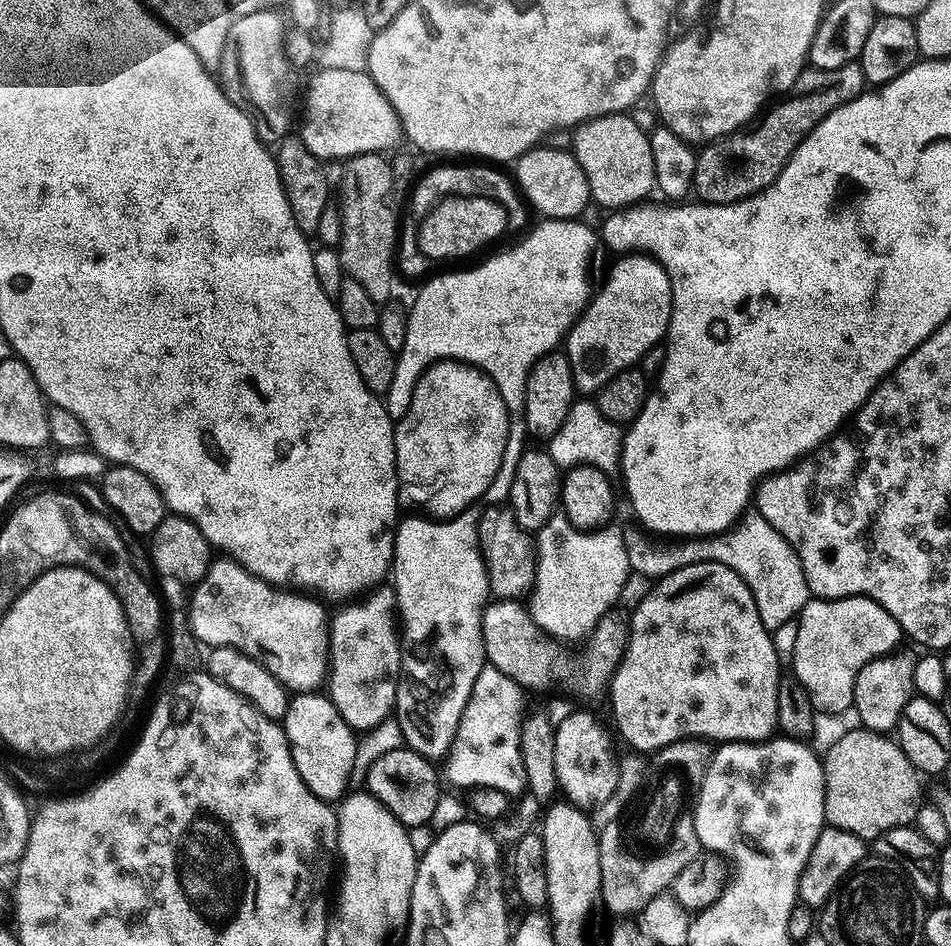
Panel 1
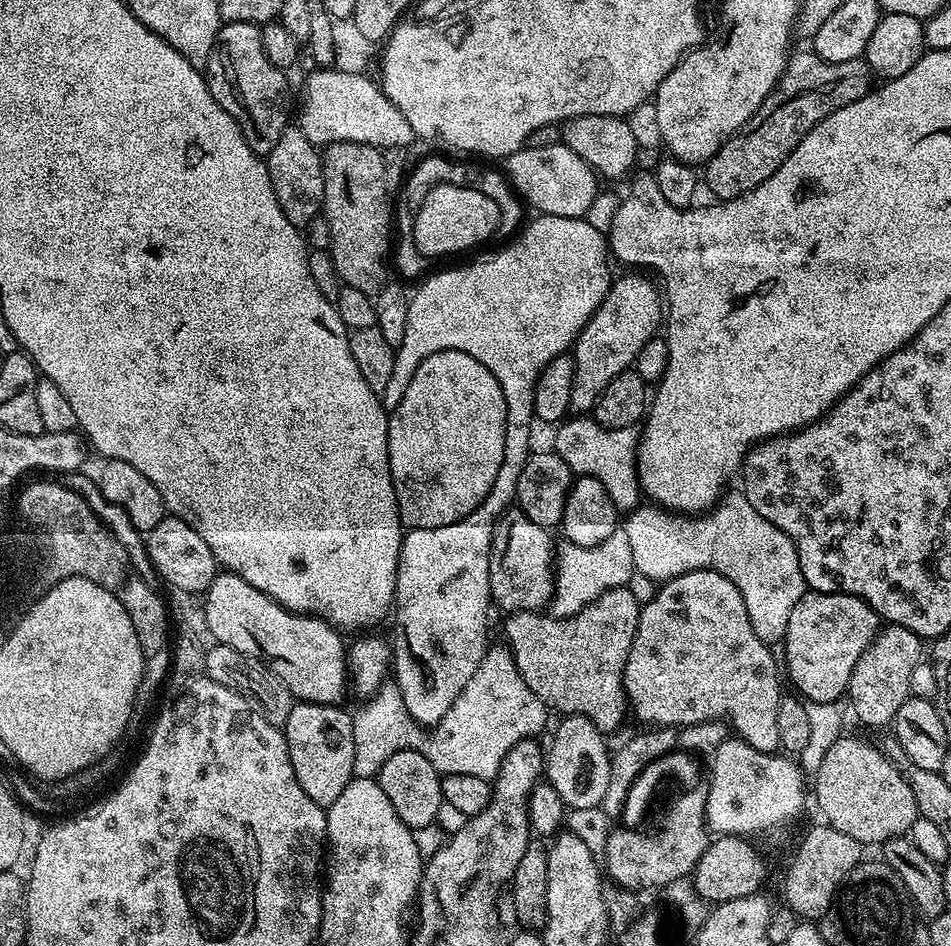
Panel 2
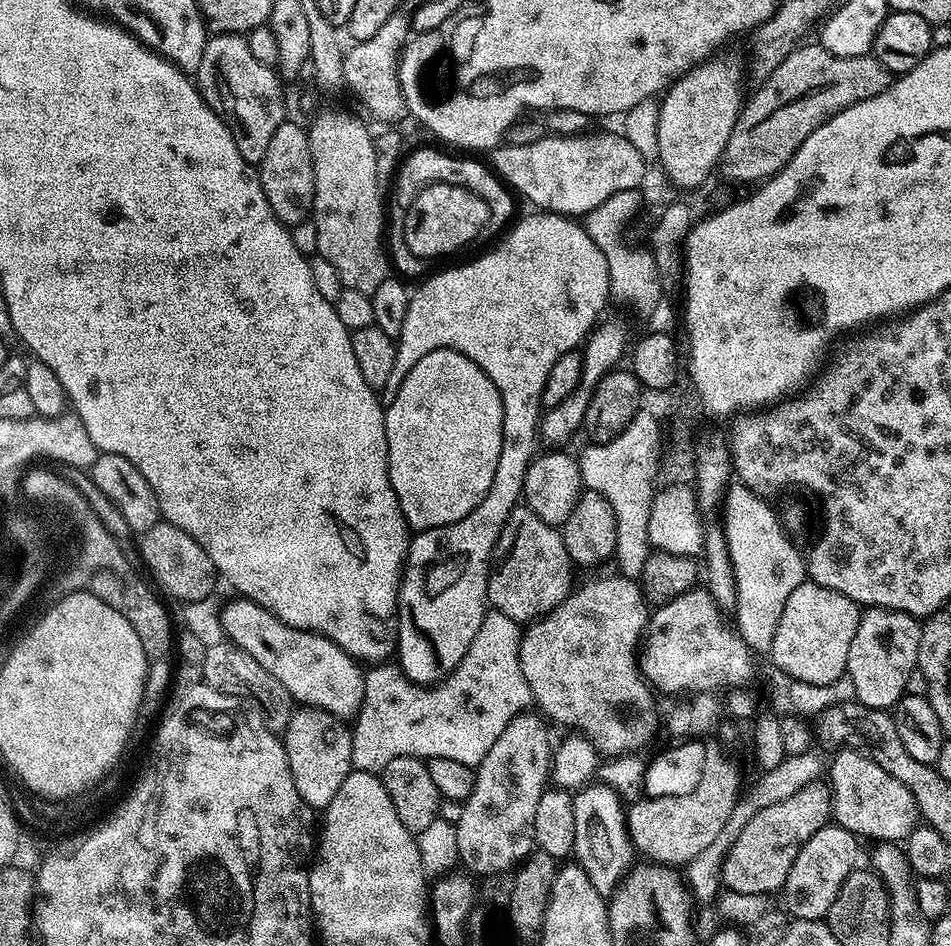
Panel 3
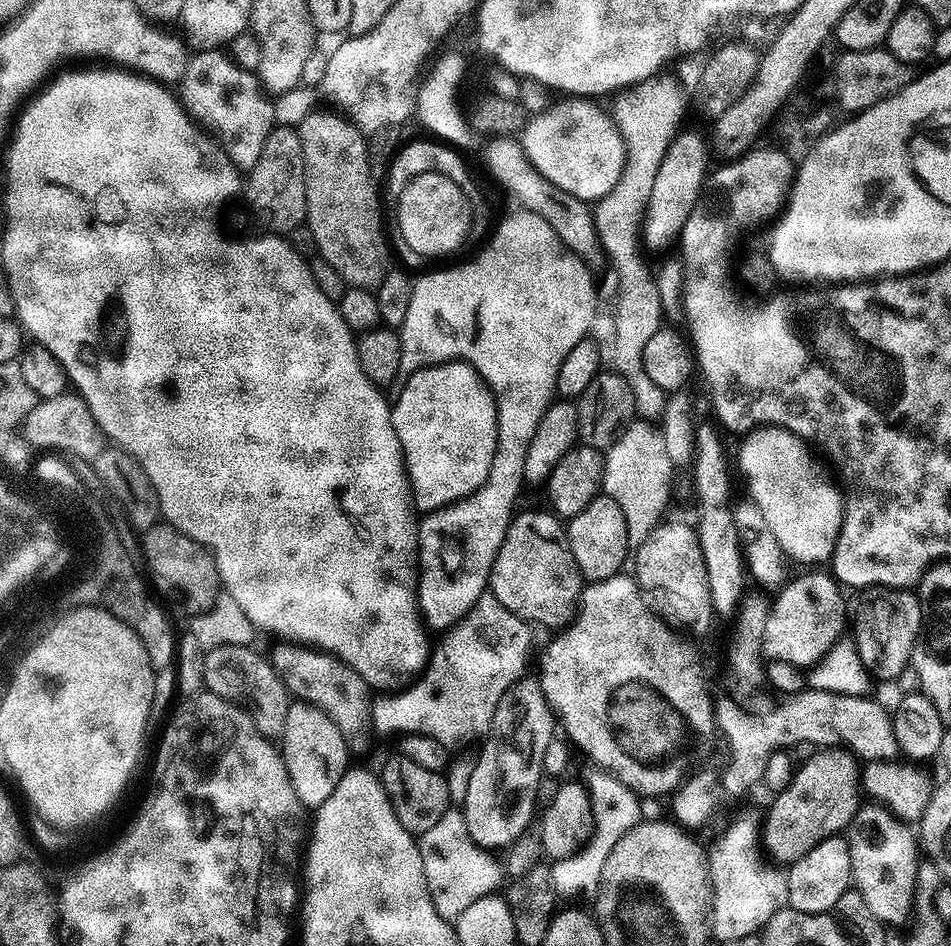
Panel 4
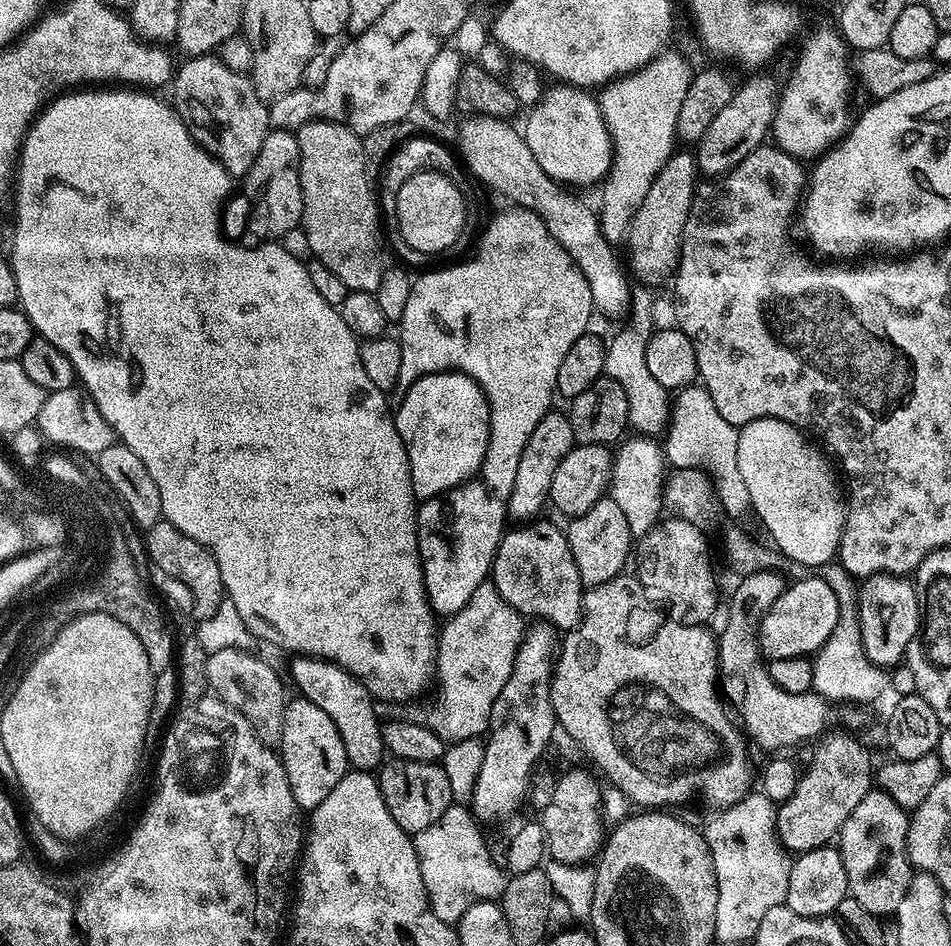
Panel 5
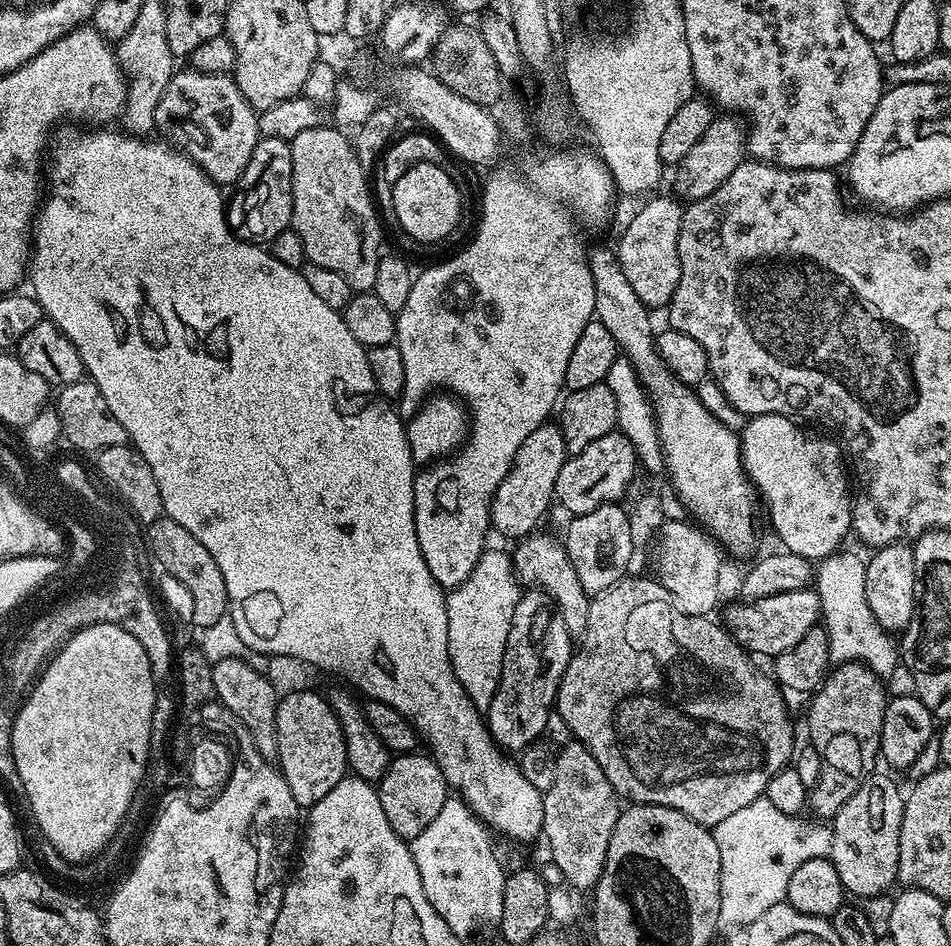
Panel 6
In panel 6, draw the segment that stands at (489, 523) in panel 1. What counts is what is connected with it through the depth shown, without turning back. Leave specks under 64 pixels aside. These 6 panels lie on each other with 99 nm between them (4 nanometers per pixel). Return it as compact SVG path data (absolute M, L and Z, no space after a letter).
M529 534L517 543L520 545L517 546L516 552L511 553L512 570L521 585L548 593L555 611L564 619L569 632L583 634L590 618L588 592L582 590L582 582L578 582L578 574L574 574L574 566L563 543L557 537L555 540L552 536L540 535Z

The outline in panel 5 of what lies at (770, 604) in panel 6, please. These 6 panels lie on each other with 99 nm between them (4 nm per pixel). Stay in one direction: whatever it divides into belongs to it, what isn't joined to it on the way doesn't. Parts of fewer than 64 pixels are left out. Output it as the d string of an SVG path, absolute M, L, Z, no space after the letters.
M808 574L797 584L789 583L784 593L758 620L758 639L761 653L768 660L795 656L811 657L830 637L838 618L837 600L830 586L819 575Z

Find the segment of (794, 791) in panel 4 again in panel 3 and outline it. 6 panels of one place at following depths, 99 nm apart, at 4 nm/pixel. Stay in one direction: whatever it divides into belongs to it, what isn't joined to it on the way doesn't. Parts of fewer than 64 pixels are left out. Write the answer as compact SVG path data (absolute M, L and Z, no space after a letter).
M813 782L802 786L796 794L785 798L766 809L758 810L758 814L746 823L746 828L738 836L738 840L730 846L725 856L722 875L723 885L731 892L738 894L762 895L767 897L770 892L779 893L786 882L786 874L790 874L790 866L794 866L794 858L798 858L798 850L818 830L825 828L833 819L832 815L832 789L827 783Z

